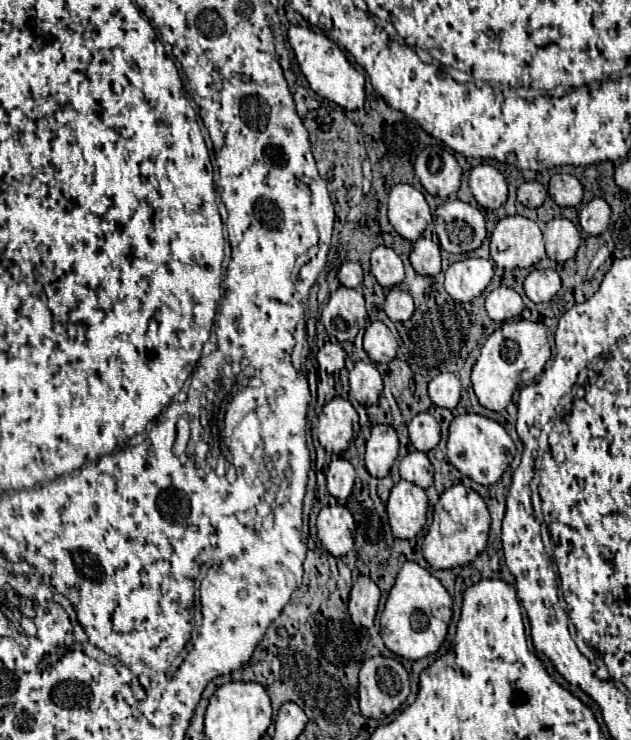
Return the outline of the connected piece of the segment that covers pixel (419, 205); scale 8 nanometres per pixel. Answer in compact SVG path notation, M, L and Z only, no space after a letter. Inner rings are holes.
M398 183L388 197L388 219L398 235L416 241L432 223L432 213L424 195L416 187Z

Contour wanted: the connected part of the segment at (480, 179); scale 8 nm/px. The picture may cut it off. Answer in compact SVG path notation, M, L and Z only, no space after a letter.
M482 163L470 171L470 189L478 205L486 209L498 209L508 197L508 187L502 173L488 163Z

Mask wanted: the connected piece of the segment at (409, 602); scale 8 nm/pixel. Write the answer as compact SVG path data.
M406 561L394 581L394 587L388 593L386 607L382 613L382 639L386 647L406 659L422 659L430 653L436 653L448 633L452 619L452 599L444 585L422 569L416 561Z

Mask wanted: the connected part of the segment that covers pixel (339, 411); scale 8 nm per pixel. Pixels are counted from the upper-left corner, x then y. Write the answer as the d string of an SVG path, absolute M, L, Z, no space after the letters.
M334 397L322 407L318 417L318 441L326 453L342 453L354 441L358 431L358 413L350 401Z

